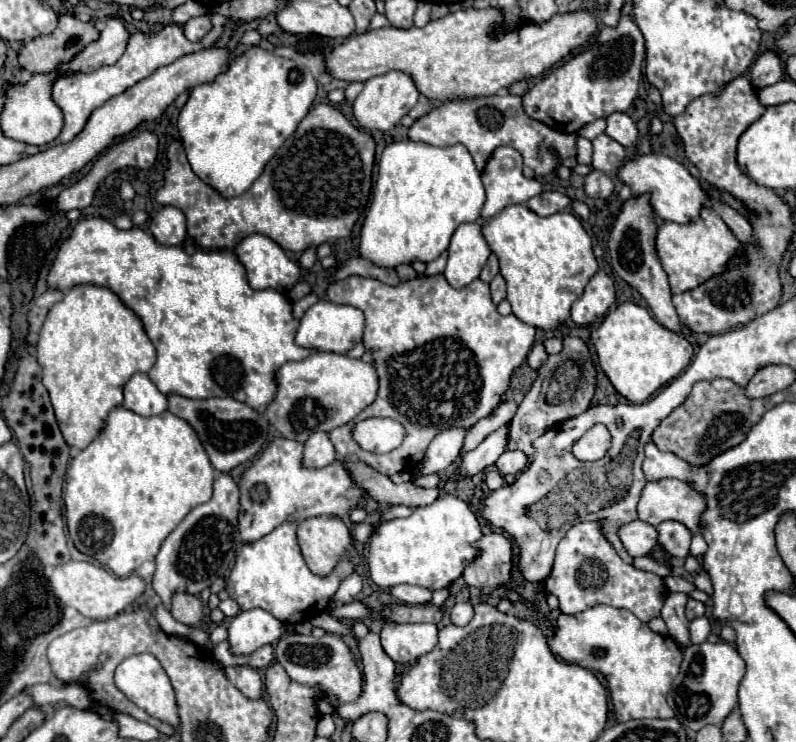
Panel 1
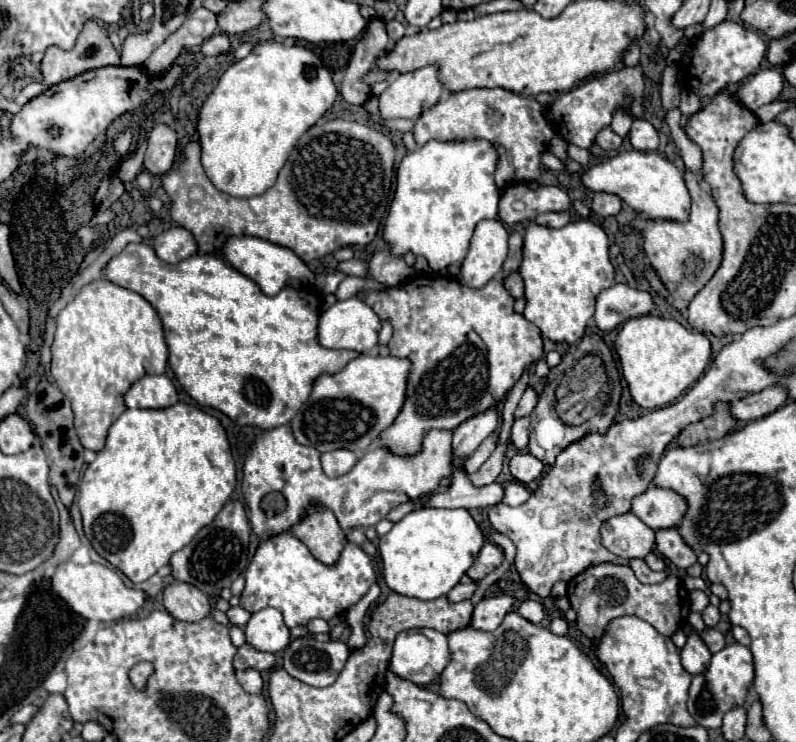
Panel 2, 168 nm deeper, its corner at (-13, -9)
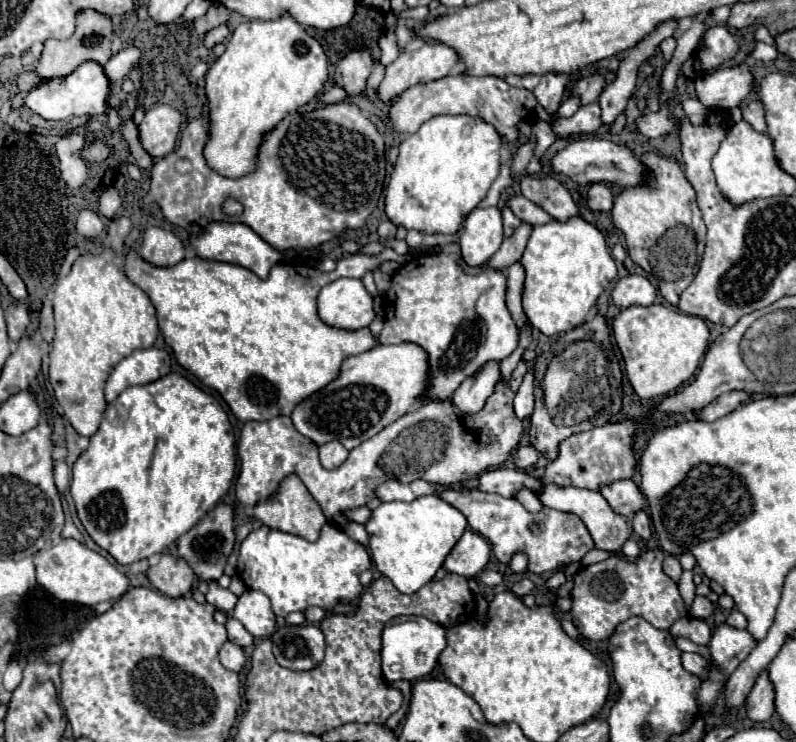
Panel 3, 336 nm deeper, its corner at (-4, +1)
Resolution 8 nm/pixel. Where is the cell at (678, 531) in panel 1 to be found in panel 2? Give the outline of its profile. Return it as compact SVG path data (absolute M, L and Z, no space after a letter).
M659 529L655 531L655 551L667 559L671 559L677 567L687 569L697 561L693 549L681 539L677 529Z

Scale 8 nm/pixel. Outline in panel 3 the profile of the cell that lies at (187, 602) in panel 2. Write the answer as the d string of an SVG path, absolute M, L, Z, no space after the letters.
M162 555L160 561L146 571L146 577L166 597L188 595L196 583L192 569L188 569L176 555Z

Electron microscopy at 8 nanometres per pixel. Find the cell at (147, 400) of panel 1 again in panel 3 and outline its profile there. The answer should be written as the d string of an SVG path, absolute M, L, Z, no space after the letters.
M156 347L138 349L122 359L106 381L106 401L114 401L130 385L148 385L170 373L170 355Z

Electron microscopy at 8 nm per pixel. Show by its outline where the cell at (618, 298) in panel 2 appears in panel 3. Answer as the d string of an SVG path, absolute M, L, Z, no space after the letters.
M628 275L616 281L612 289L612 301L626 309L632 305L652 305L656 299L654 285L644 275Z

